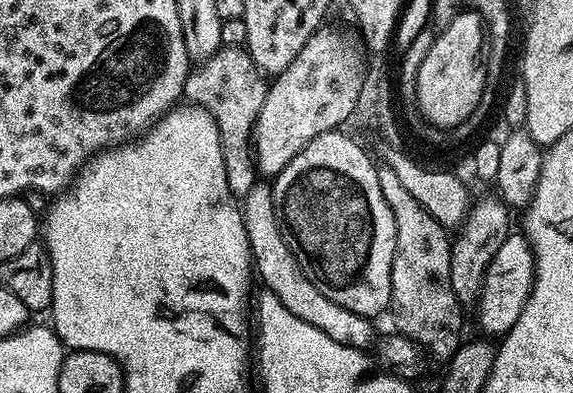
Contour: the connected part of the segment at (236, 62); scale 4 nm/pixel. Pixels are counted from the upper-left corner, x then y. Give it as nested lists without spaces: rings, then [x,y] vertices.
[[[242,46],[219,48],[197,67],[191,67],[186,76],[185,99],[191,105],[203,108],[218,127],[226,181],[238,198],[246,196],[256,182],[256,157],[252,151],[254,123],[260,114],[260,106],[264,106],[267,87],[267,77]]]

